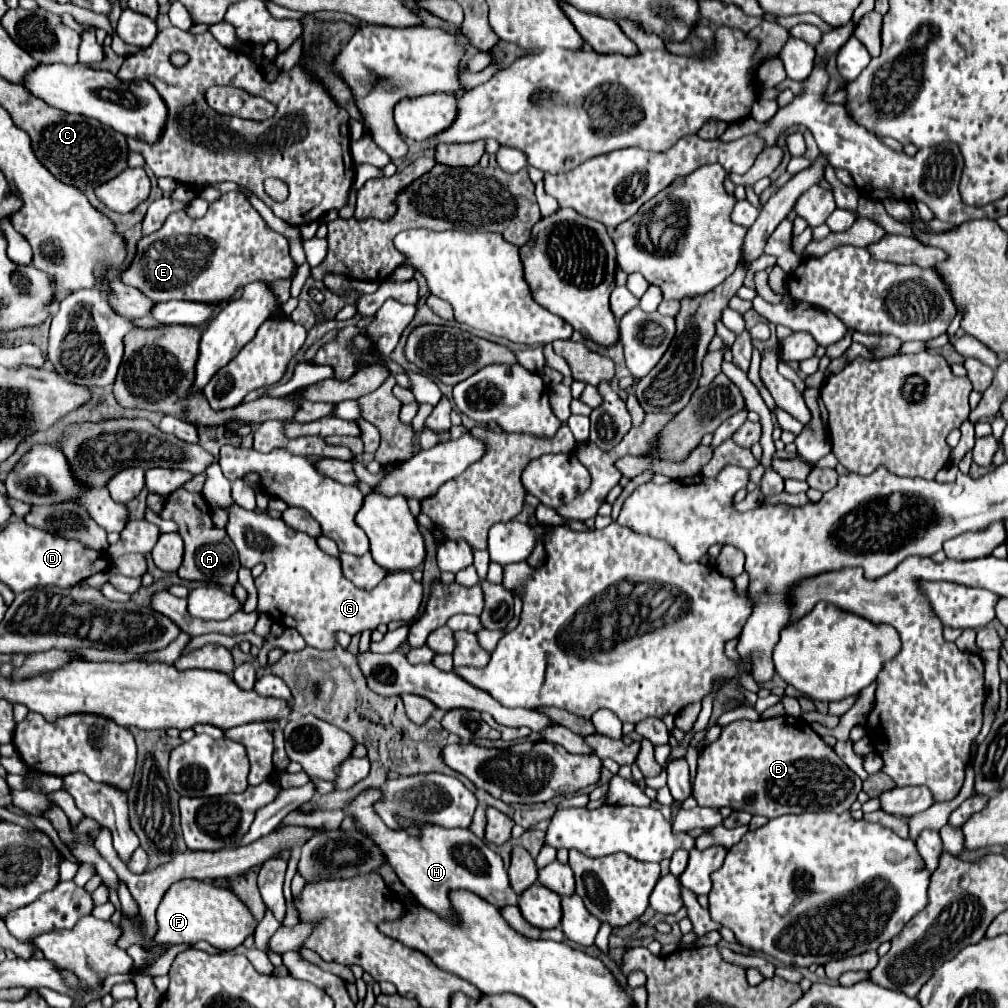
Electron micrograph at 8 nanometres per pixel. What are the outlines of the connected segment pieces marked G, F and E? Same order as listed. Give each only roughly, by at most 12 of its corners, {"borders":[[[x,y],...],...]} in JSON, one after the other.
{"borders":[[[228,510],[258,610],[332,650],[418,614],[424,586],[392,572],[368,592],[282,518]],[[180,880],[158,912],[160,944],[234,950],[256,930],[228,888]],[[242,194],[142,236],[120,278],[216,306],[288,278],[288,240]]]}

